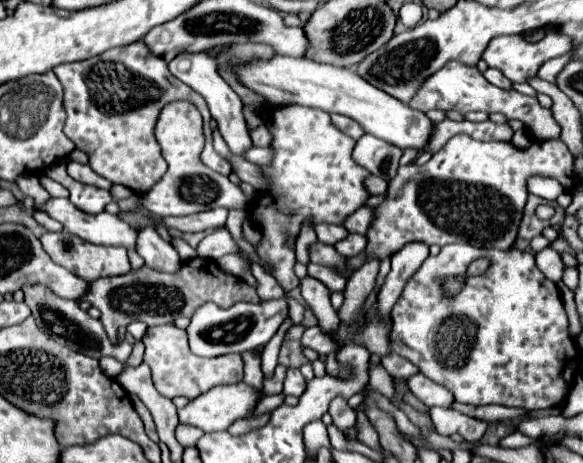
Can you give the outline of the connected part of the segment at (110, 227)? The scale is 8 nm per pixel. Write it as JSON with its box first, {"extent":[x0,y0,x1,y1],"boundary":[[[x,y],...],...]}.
{"extent":[40,198,136,248],"boundary":[[[50,198],[46,204],[40,206],[40,210],[58,220],[70,234],[76,234],[86,242],[126,248],[136,246],[136,230],[108,212],[96,216],[80,212],[70,204],[68,198]]]}

